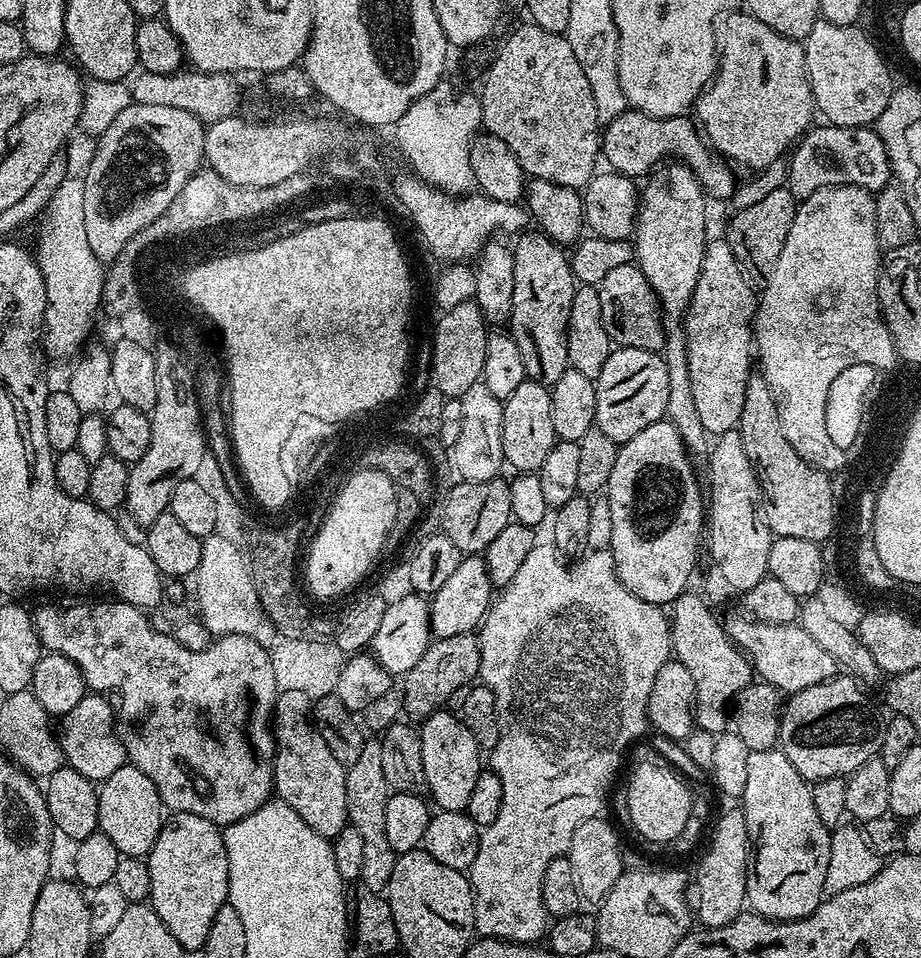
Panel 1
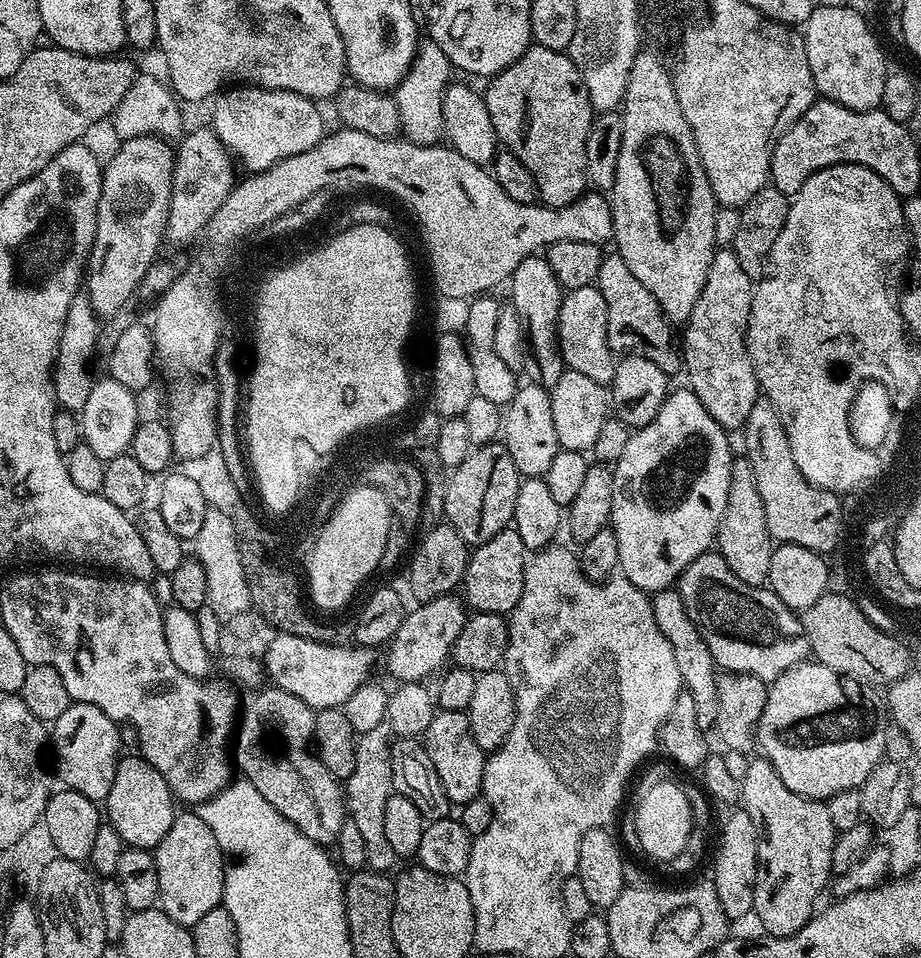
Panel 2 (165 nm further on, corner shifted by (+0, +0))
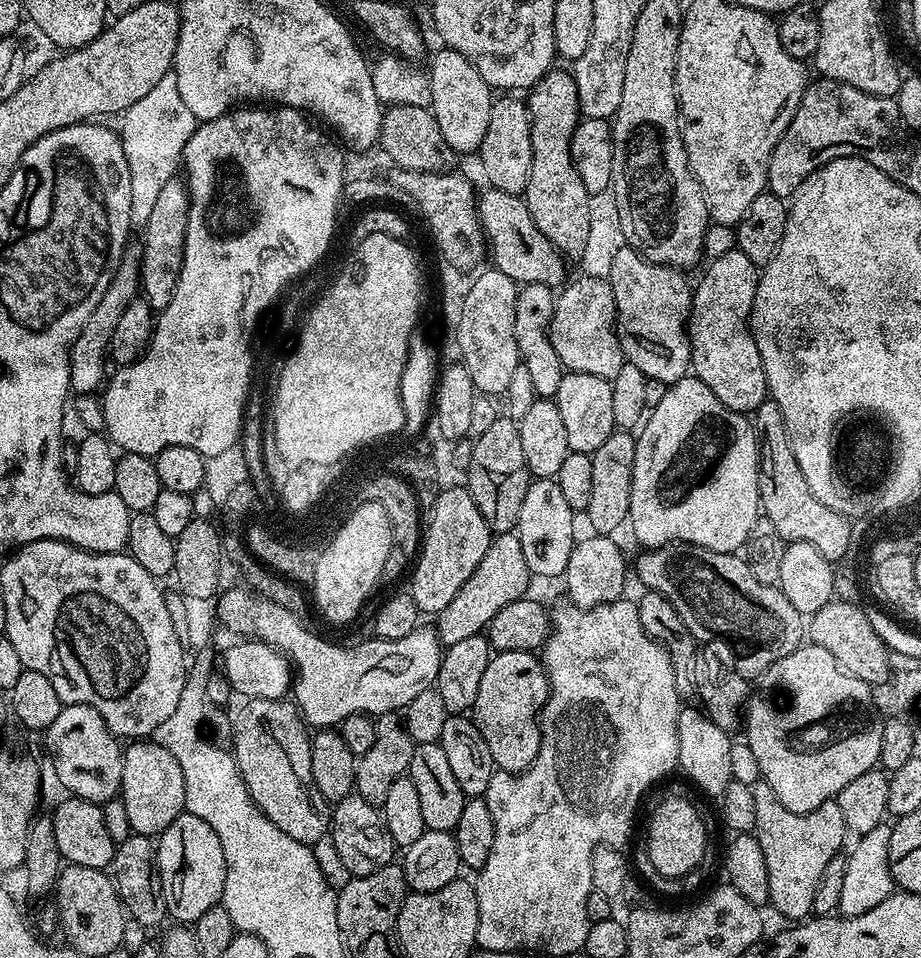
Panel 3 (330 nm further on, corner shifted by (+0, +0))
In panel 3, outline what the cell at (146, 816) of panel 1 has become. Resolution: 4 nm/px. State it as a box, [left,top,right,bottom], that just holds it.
[119,738,186,838]

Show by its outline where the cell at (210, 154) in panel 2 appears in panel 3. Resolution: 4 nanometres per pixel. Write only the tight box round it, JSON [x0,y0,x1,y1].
[140,178,188,310]

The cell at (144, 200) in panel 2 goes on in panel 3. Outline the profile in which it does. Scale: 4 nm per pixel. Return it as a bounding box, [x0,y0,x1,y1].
[68,250,140,394]

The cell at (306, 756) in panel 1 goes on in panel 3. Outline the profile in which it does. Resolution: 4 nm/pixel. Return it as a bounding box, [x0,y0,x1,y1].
[231,699,332,846]

